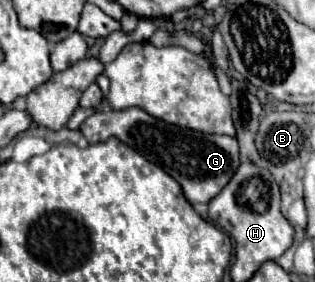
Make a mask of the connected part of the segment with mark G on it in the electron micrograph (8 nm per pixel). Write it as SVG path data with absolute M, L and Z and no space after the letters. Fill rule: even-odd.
M127 108L119 112L95 112L79 126L81 134L87 138L89 144L105 142L109 136L119 138L133 150L139 150L143 158L161 166L167 174L171 174L183 188L185 198L191 204L207 204L213 200L233 178L239 168L239 144L231 136L219 134L197 134L197 132L183 132L177 126L165 128L163 122L157 122L147 112L139 108Z

